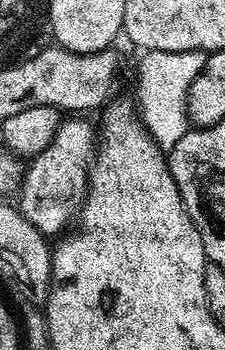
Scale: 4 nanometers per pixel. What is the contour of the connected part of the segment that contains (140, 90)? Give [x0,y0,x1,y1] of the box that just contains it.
[136,50,205,147]

